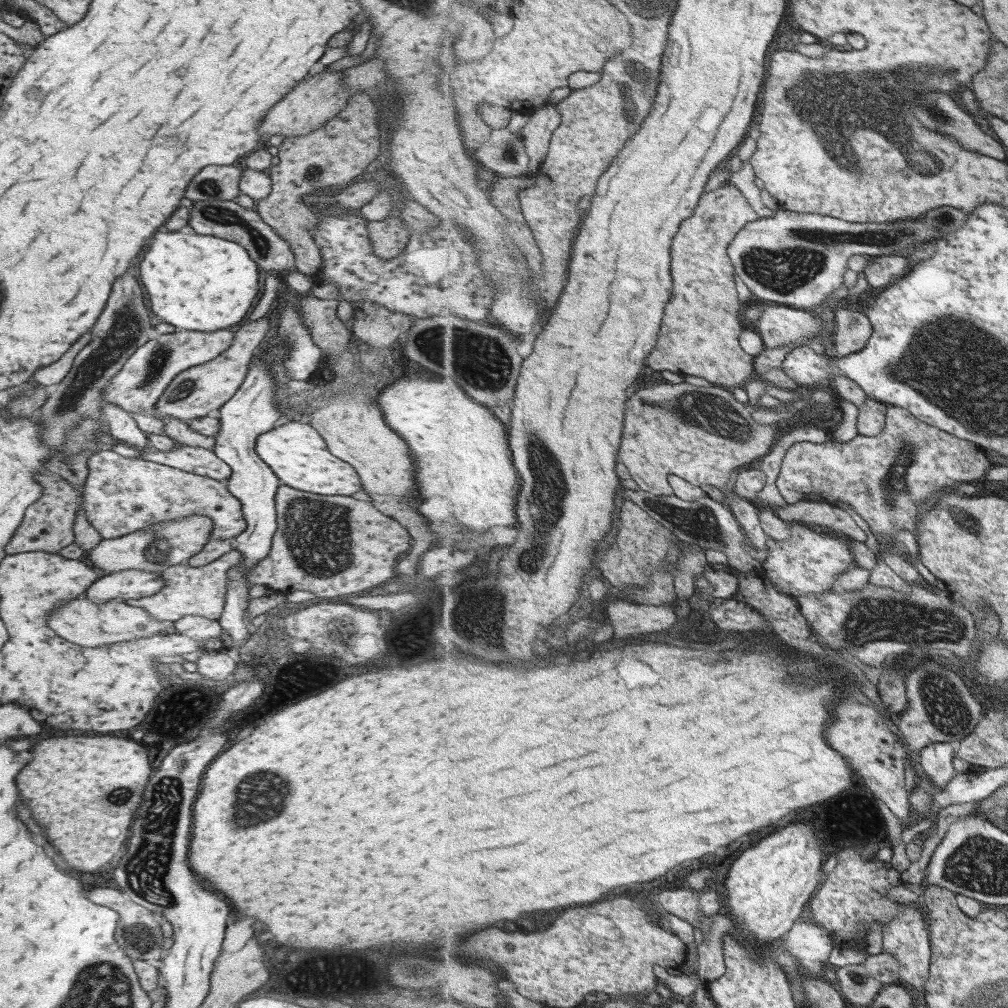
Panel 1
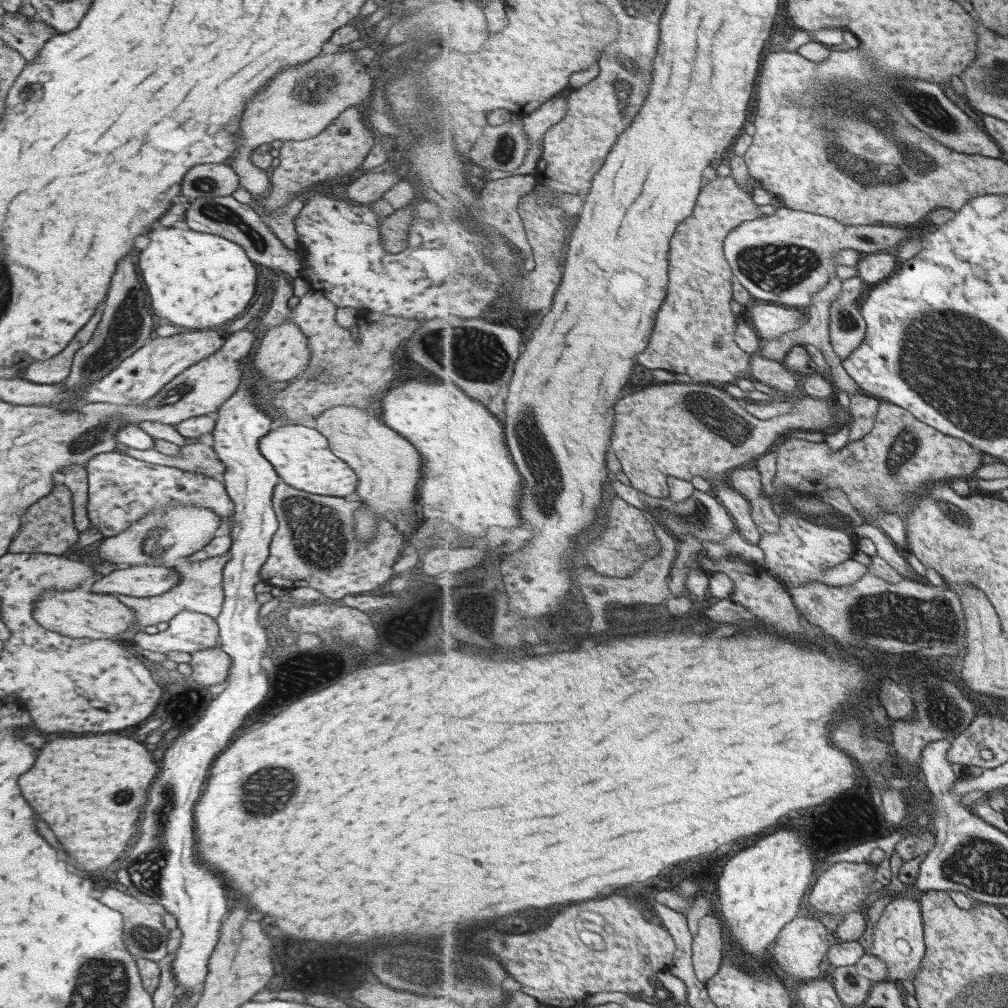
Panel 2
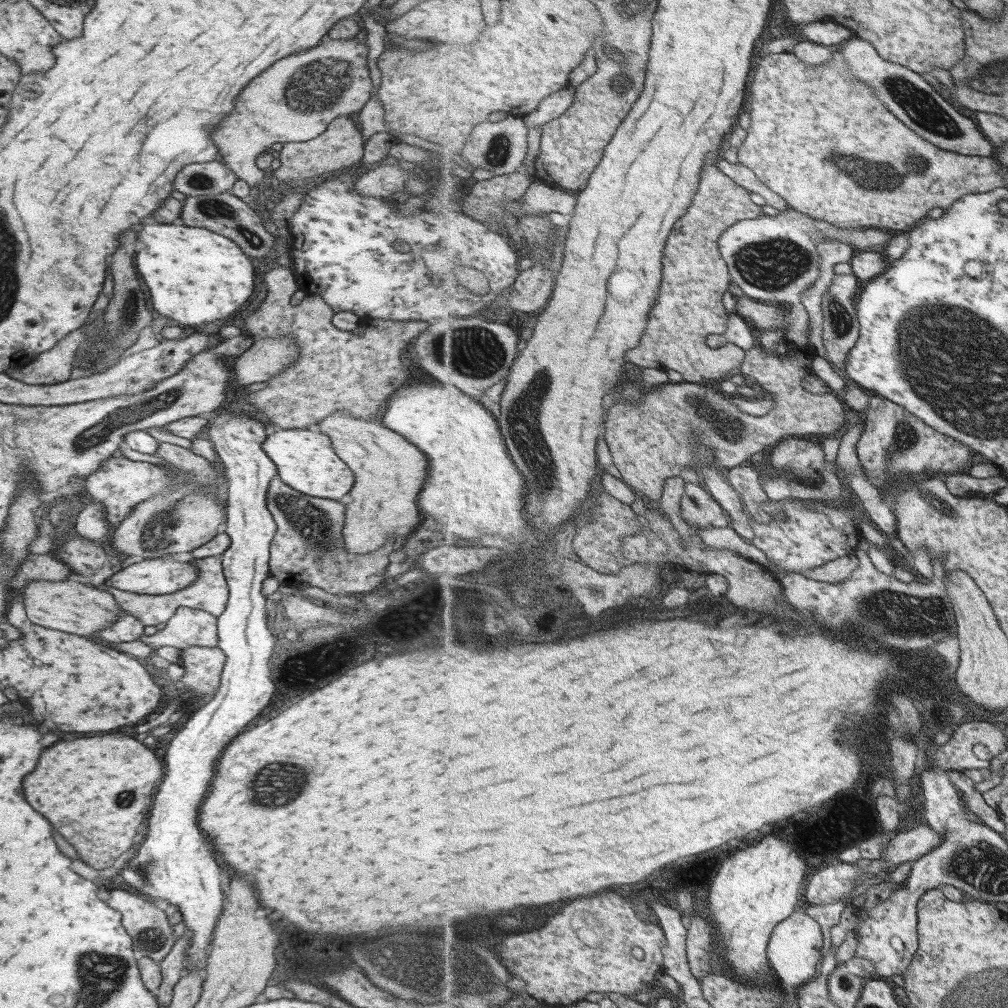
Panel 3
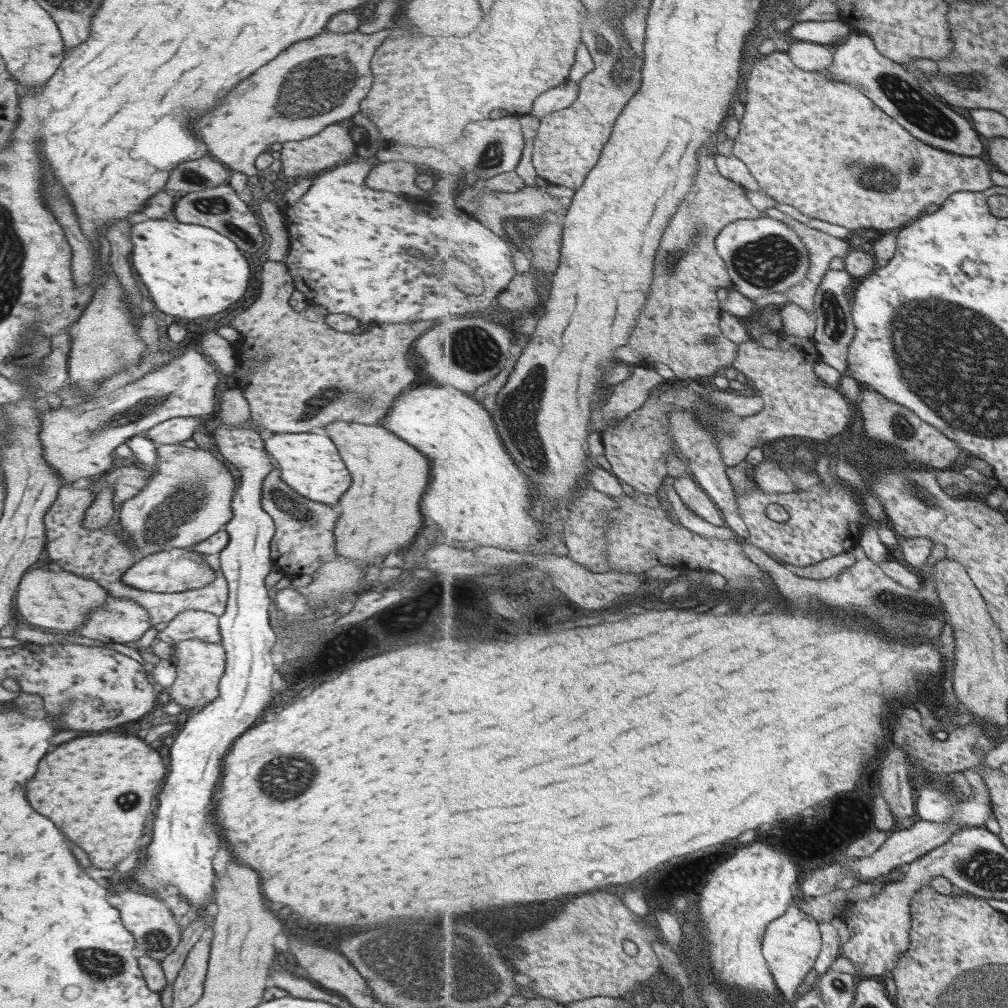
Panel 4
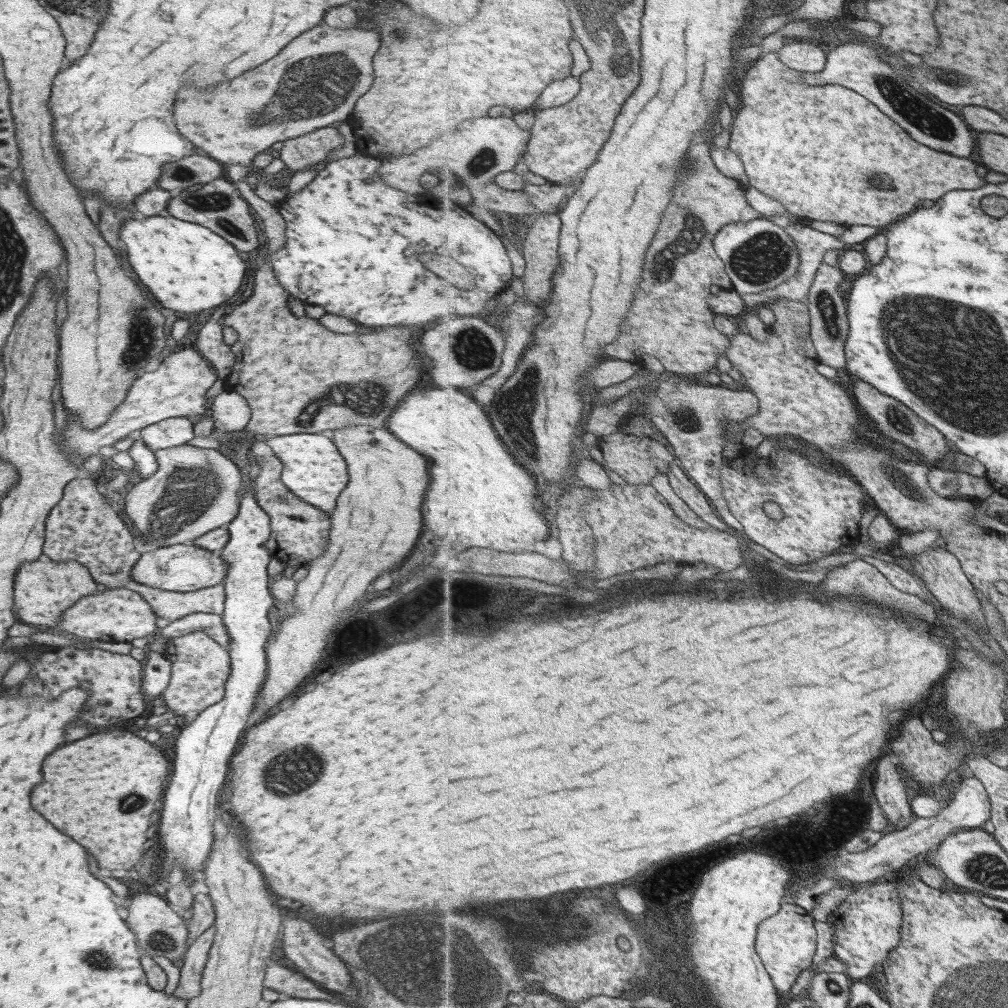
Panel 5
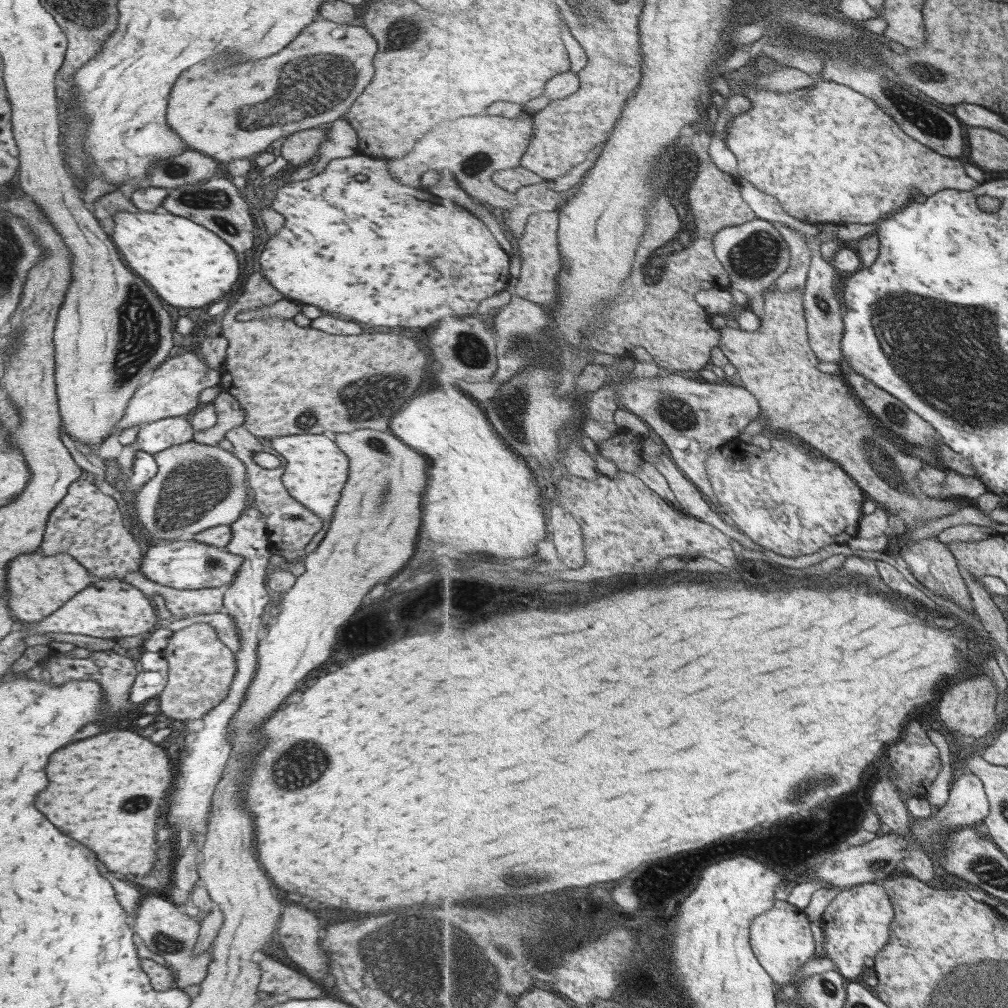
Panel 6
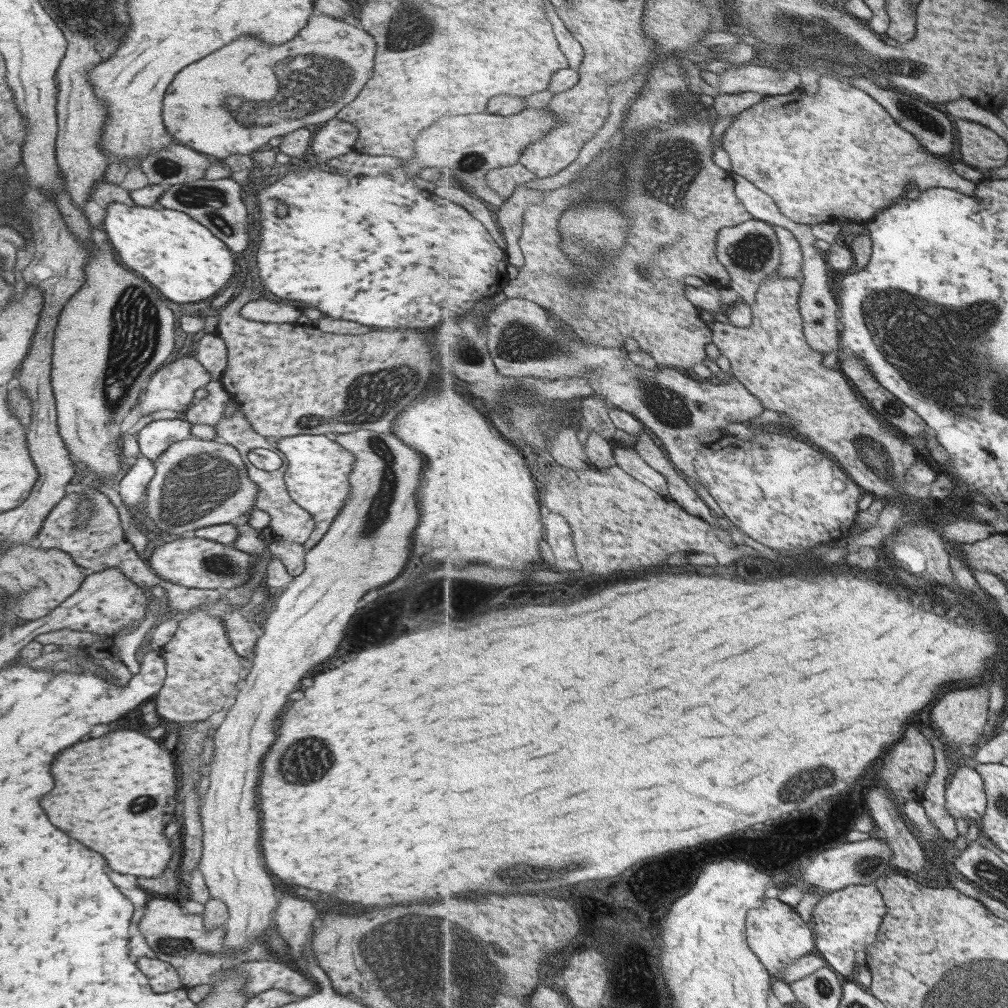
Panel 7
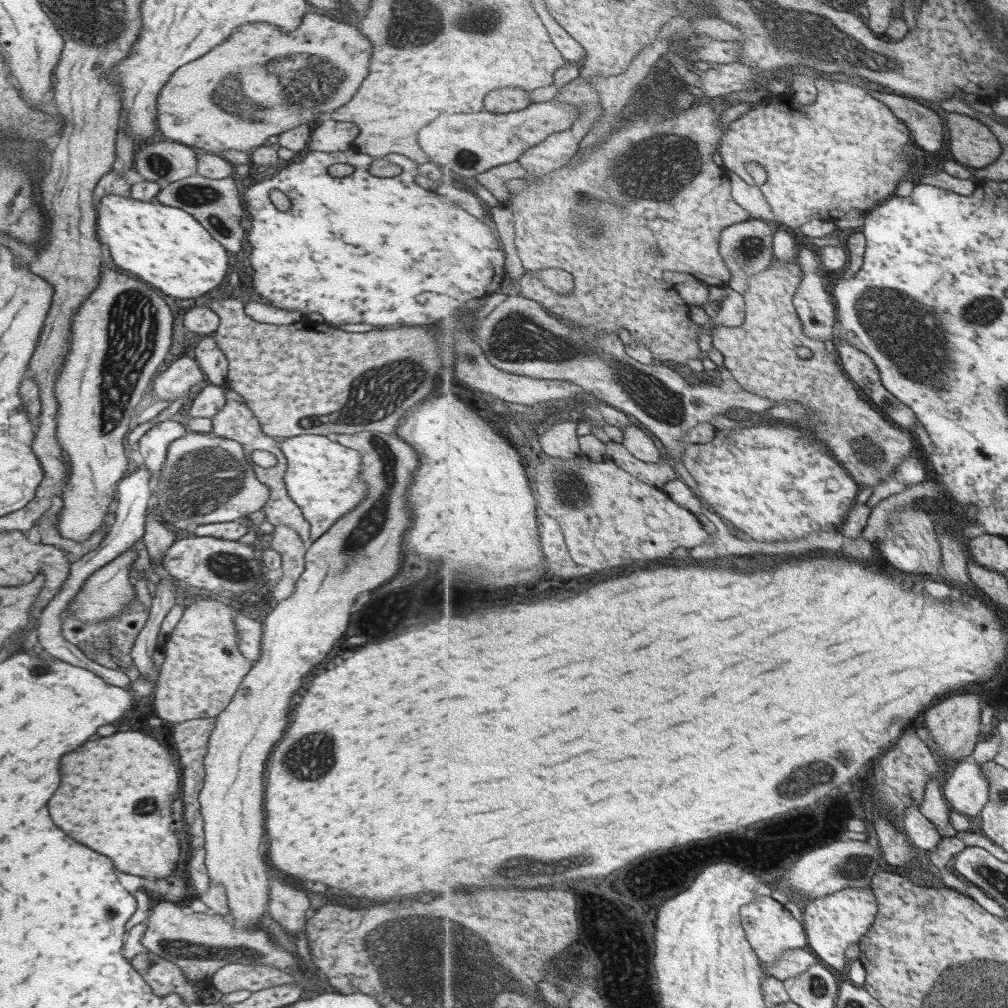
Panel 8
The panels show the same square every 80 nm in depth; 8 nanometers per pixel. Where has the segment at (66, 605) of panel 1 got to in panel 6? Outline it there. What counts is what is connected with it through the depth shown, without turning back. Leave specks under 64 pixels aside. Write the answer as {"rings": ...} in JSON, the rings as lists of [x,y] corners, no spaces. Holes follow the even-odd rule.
{"rings":[[[39,550],[18,554],[6,566],[6,599],[13,619],[18,623],[39,622],[61,608],[77,592],[87,588],[93,577],[67,554],[43,555]]]}

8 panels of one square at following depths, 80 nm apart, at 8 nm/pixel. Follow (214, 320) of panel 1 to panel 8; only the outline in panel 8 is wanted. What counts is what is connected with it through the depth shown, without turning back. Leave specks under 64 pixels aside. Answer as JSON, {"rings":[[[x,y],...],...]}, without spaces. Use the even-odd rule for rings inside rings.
{"rings":[[[114,193],[105,194],[100,198],[96,213],[96,239],[99,244],[107,247],[113,264],[119,270],[132,274],[134,278],[141,278],[143,282],[149,282],[153,288],[159,288],[163,294],[173,298],[197,298],[202,294],[206,295],[215,286],[225,282],[223,276],[229,271],[227,252],[223,246],[213,240],[190,214],[172,206],[133,200]]]}

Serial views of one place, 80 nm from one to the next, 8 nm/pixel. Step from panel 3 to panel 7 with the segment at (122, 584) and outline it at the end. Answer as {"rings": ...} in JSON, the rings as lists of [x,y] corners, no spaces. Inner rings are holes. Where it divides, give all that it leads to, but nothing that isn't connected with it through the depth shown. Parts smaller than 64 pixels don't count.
{"rings":[[[193,536],[172,538],[156,546],[148,561],[149,568],[160,579],[169,583],[177,583],[185,588],[205,590],[232,589],[243,586],[251,578],[254,570],[250,570],[251,556],[233,548],[230,544],[219,544],[205,538]]]}

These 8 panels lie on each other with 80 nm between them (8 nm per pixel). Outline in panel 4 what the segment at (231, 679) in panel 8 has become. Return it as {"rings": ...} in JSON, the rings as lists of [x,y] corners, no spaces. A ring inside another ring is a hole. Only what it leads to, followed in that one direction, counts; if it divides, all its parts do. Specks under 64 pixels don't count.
{"rings":[[[198,638],[182,640],[173,644],[173,654],[169,660],[175,665],[176,675],[170,684],[170,701],[179,704],[183,710],[201,708],[218,695],[218,680],[224,671],[225,653],[220,643],[203,642]]]}

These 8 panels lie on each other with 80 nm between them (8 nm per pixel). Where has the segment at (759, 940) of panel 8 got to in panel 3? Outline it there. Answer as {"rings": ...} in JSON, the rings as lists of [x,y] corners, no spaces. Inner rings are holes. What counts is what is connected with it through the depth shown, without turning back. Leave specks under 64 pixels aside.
{"rings":[[[795,912],[780,922],[773,931],[768,946],[770,966],[776,972],[776,981],[782,990],[797,992],[809,978],[817,974],[817,964],[823,956],[821,924],[807,912]]]}

